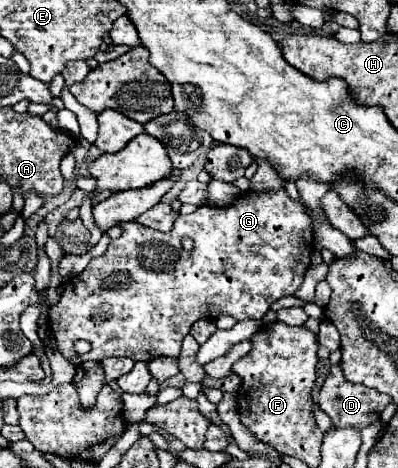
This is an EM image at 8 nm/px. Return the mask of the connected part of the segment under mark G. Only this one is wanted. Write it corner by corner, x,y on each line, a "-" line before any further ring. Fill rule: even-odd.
279,189
279,191
267,191
267,193
255,193
255,191
247,191
243,193
233,205
227,205
227,207
209,207
209,205
201,205
197,207
197,211
189,213
189,215
179,215
173,229
169,233
161,233
157,229
151,229
151,227
145,227
137,221
123,221
119,223
119,227
123,229
121,237
113,239
107,247
107,251
93,259
89,263
89,267
83,269
83,273
67,279
65,283
65,289
59,297
59,301
55,305
49,307
49,321
47,321
47,327
51,329
53,337
55,337
55,343
57,343
57,351
65,357
65,359
81,359
81,361
103,361
103,359
109,359
109,357
119,357
119,355
125,355
125,357
131,357
133,361
151,361
155,357
179,357
179,351
181,351
181,341
183,337
189,333
191,325
199,319
217,319
221,315
231,315
235,317
237,321
245,321
245,319
263,319
263,315
269,311
271,303
277,301
279,297
285,297
285,295
295,295
295,291
299,289
301,281
303,281
303,275
311,263
311,251
313,251
313,235
311,235
311,217
307,215
307,209
303,203
299,201
293,201
285,189
-
181,239
193,239
195,241
195,247
191,251
185,251
183,245
181,245
-
77,339
87,339
93,347
87,355
77,355
73,351
73,343

